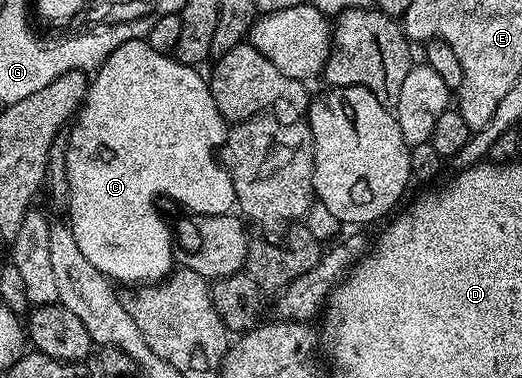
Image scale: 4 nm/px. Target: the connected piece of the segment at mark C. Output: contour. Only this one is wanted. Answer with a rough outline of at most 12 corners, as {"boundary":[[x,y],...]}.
{"boundary":[[108,50],[67,133],[67,224],[114,283],[175,265],[153,197],[234,208],[208,80]]}

